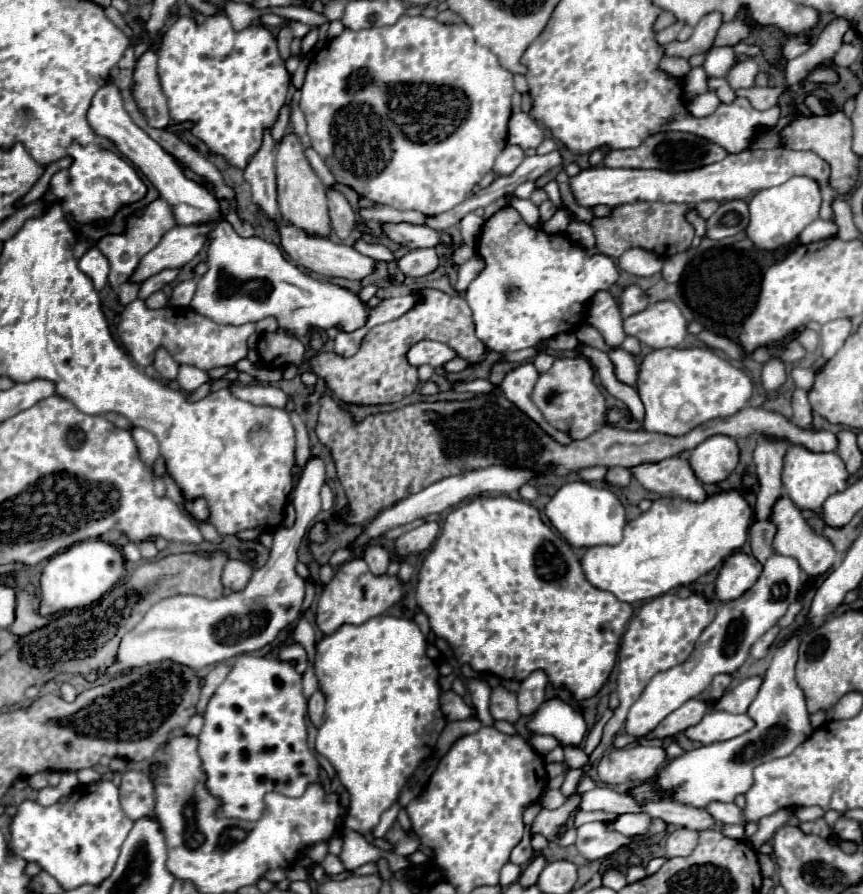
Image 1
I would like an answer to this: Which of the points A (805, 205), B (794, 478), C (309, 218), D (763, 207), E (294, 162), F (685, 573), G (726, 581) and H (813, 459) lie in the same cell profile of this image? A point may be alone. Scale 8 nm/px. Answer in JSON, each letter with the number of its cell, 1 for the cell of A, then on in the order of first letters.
{"A":1,"B":2,"C":3,"D":1,"E":3,"F":4,"G":5,"H":2}

